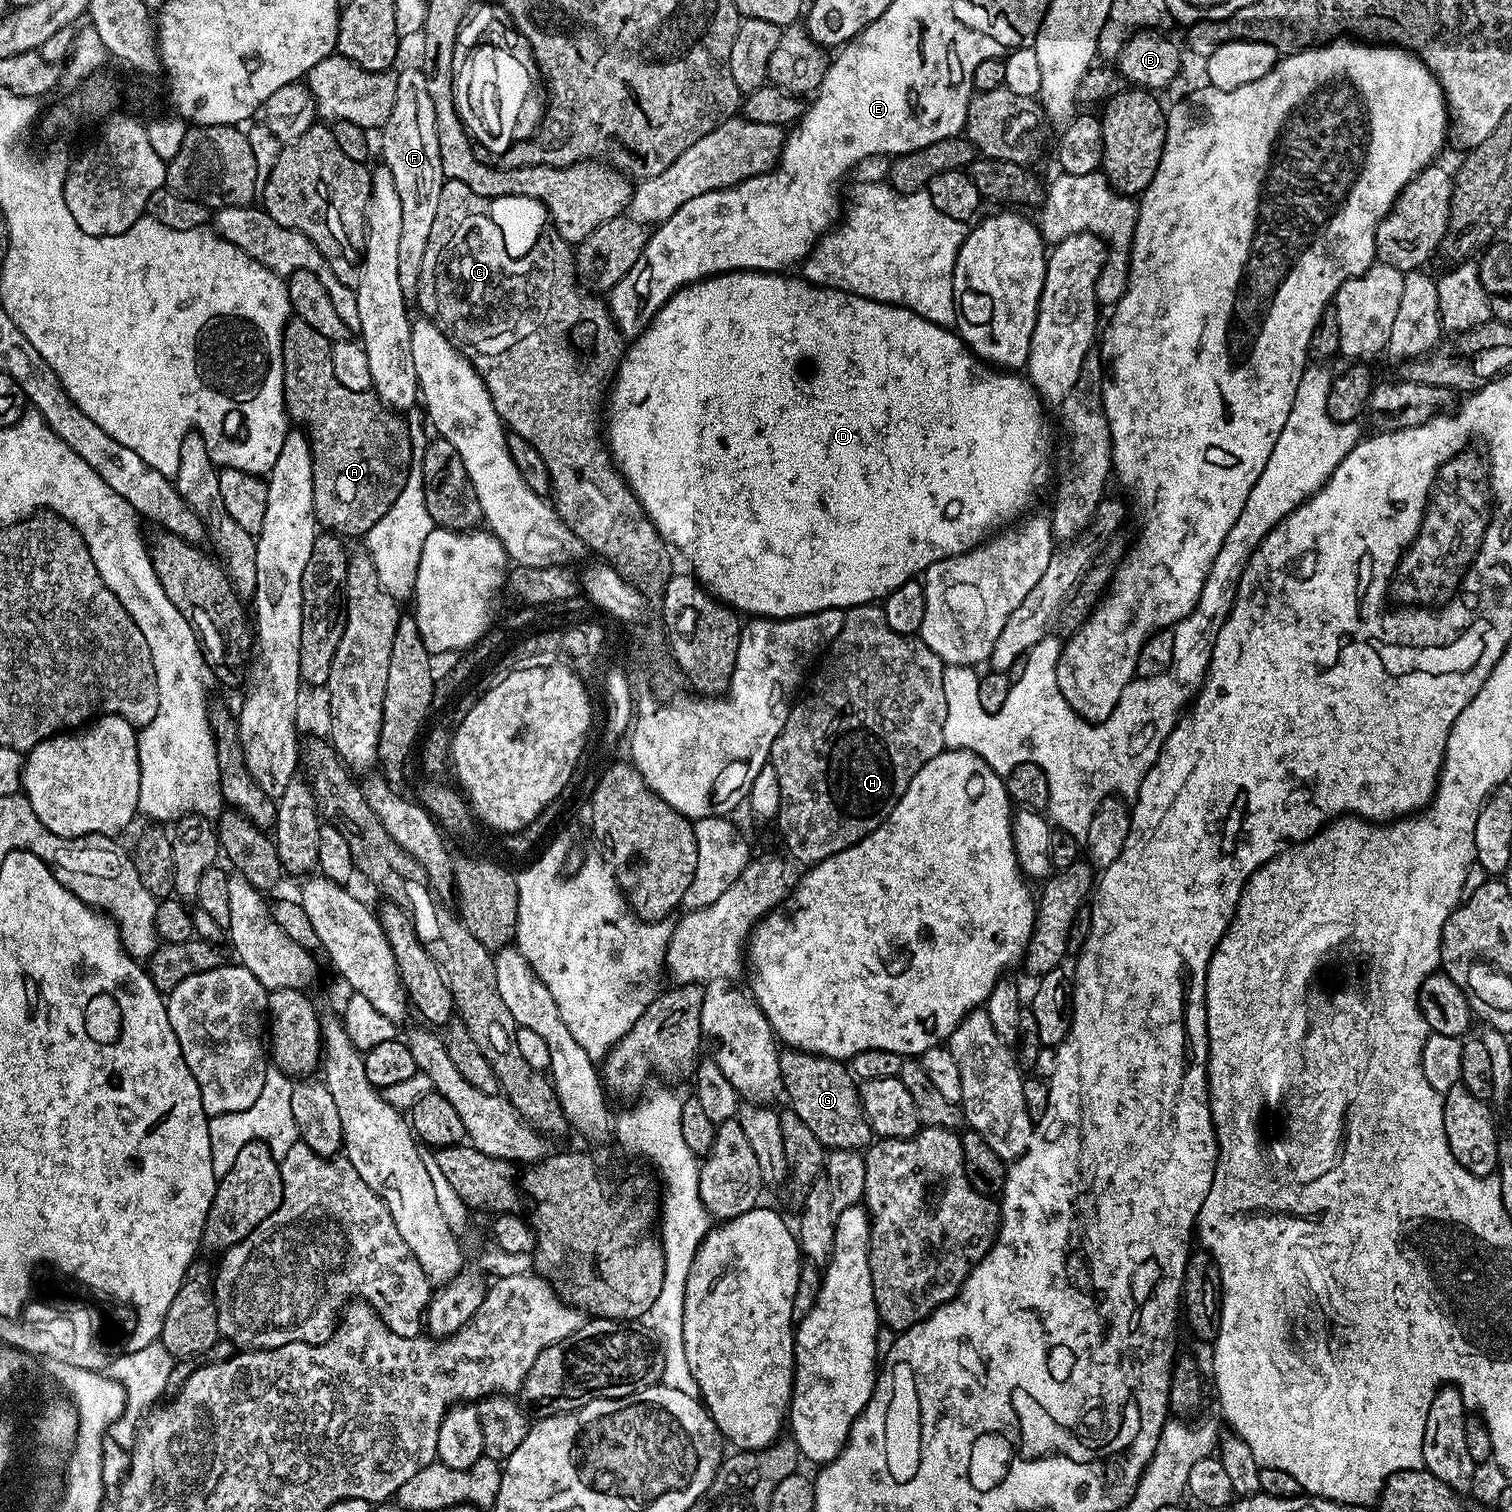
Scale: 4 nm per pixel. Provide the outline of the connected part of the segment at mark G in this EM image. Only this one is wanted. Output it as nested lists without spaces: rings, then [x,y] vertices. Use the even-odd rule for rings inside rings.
[[[784,1050],[780,1054],[780,1077],[784,1083],[783,1095],[788,1095],[792,1103],[790,1111],[814,1130],[814,1138],[818,1138],[825,1149],[864,1150],[873,1143],[874,1133],[860,1105],[857,1081],[841,1061],[814,1056],[811,1052]]]

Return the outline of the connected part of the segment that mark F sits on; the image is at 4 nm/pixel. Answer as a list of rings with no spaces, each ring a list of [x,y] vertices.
[[[419,67],[408,68],[397,75],[398,94],[394,110],[382,129],[384,135],[383,167],[394,174],[394,190],[402,202],[402,234],[398,238],[398,282],[405,298],[415,297],[418,274],[434,217],[438,214],[438,198],[444,185],[442,162],[438,158],[438,134],[434,126],[434,102],[426,91],[426,78]]]

